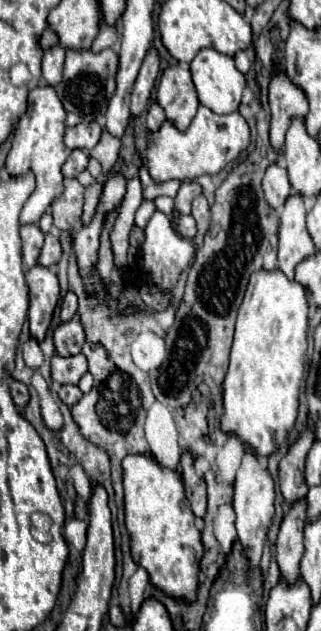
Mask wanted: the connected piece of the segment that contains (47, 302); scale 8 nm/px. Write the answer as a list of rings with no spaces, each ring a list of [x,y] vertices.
[[[34,265],[26,271],[26,283],[30,289],[30,309],[28,309],[28,321],[30,321],[30,335],[34,341],[42,343],[54,313],[54,307],[60,299],[60,287],[56,273],[52,269],[46,269],[42,265]]]

